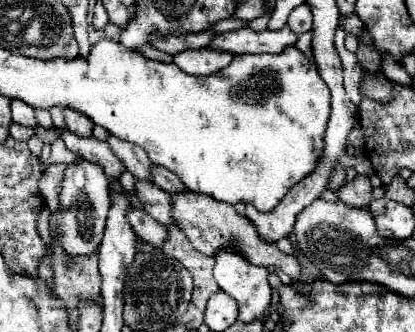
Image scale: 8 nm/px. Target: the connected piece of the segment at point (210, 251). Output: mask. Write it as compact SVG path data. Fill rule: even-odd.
M181 191L171 195L171 211L173 211L173 219L175 225L187 235L187 239L191 241L191 245L205 253L205 255L215 255L217 249L227 241L227 239L237 239L239 249L247 255L247 259L251 259L251 263L257 263L261 267L277 267L281 271L285 271L291 279L299 279L299 263L293 255L281 253L277 249L275 243L267 243L263 241L263 237L259 237L257 227L243 215L239 215L233 205L227 203L219 203L207 195L197 195L195 191Z

